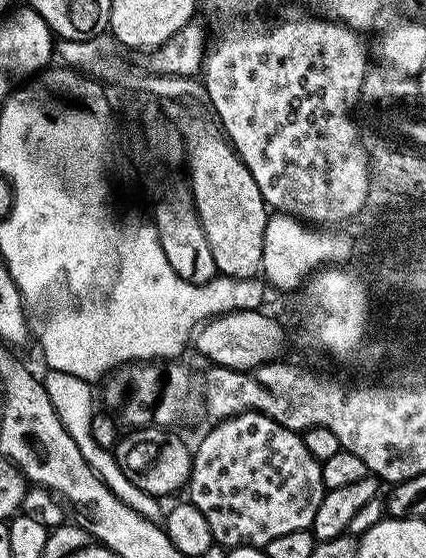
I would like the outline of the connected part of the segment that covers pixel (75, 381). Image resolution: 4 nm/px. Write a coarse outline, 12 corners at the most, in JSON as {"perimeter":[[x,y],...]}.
{"perimeter":[[46,370],[43,382],[63,429],[107,489],[146,519],[162,514],[97,444],[94,388]]}

